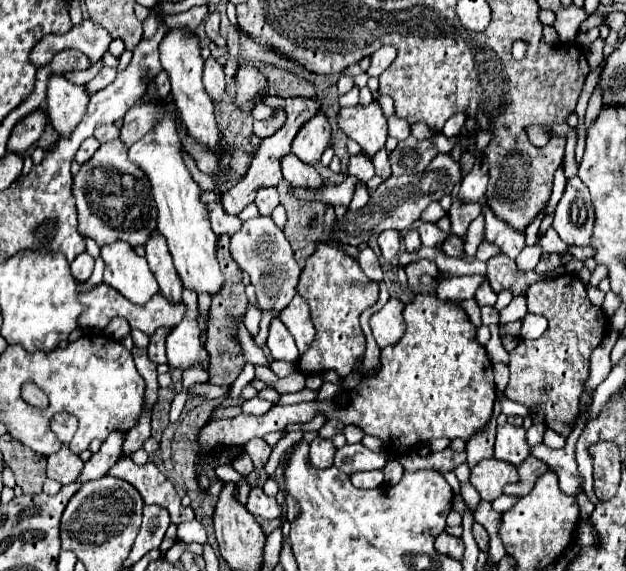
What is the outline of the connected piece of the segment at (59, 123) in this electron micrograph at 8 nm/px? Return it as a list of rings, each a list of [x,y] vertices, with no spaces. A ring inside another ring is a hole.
[[[51,75],[47,87],[47,115],[59,137],[69,137],[87,111],[85,85],[73,85],[63,75]]]

